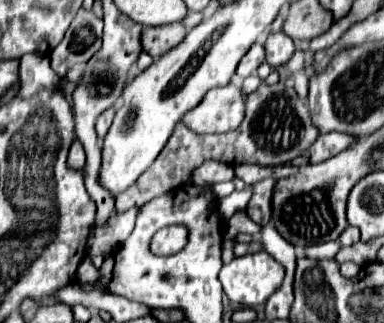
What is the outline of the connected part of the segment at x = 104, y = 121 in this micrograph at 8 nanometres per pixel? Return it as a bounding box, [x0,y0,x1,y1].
[96,107,115,141]

